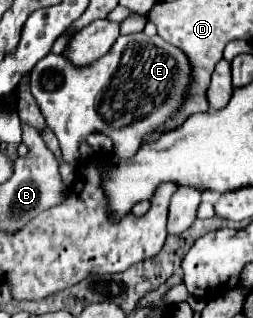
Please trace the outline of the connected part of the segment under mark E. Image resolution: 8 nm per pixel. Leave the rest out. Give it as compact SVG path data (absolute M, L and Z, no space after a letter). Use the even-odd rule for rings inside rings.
M146 34L118 36L116 44L110 48L106 56L82 68L68 62L68 58L64 58L62 54L50 52L34 66L32 78L30 78L32 96L36 98L48 128L60 140L64 162L72 166L78 166L76 160L80 160L80 154L78 154L80 140L84 140L92 132L102 132L110 136L114 142L114 152L122 160L130 160L140 148L142 134L156 130L158 126L162 126L162 122L168 122L168 118L172 118L172 114L182 104L188 84L190 84L190 64L188 64L188 58L182 54L182 50L178 50L176 46L170 46L160 36L150 38Z

